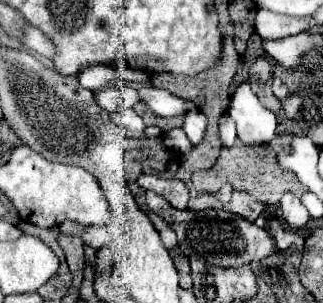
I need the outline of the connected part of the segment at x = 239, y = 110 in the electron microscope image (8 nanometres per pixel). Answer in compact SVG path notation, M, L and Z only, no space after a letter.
M241 83L231 95L227 115L237 125L237 137L247 145L267 143L275 137L277 119L267 107L259 103L249 83Z

